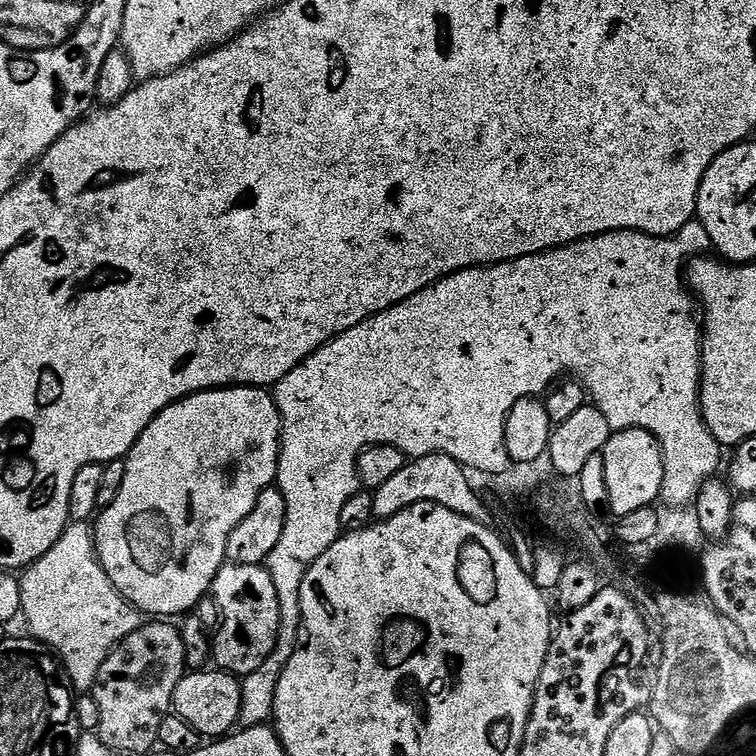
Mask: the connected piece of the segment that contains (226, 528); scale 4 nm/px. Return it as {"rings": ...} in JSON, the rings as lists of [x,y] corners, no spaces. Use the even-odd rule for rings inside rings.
{"rings":[[[233,386],[231,388],[214,388],[211,392],[196,392],[193,396],[187,396],[185,400],[174,402],[170,406],[166,406],[166,410],[162,410],[150,422],[150,426],[146,426],[146,430],[138,438],[136,445],[128,451],[126,457],[126,478],[122,478],[122,490],[118,490],[118,498],[114,498],[114,506],[103,509],[95,517],[94,531],[96,533],[96,557],[100,560],[100,565],[106,570],[106,574],[110,578],[110,582],[114,582],[116,589],[128,599],[128,603],[133,604],[141,614],[148,618],[177,618],[183,617],[185,614],[191,613],[192,608],[205,595],[211,593],[212,583],[215,582],[216,576],[226,563],[226,546],[230,542],[230,534],[238,526],[238,522],[242,522],[242,518],[246,518],[246,514],[250,514],[250,510],[254,510],[254,502],[258,502],[258,494],[262,494],[262,490],[273,487],[276,484],[276,471],[280,465],[280,411],[276,408],[276,401],[265,389],[254,388],[251,386]]]}

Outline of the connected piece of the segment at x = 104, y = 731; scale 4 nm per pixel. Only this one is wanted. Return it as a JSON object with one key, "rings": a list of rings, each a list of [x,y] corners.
{"rings":[[[148,622],[133,636],[126,637],[102,662],[102,670],[98,670],[94,697],[100,715],[101,742],[121,754],[155,749],[162,722],[173,711],[174,690],[187,668],[186,646],[175,623]]]}

